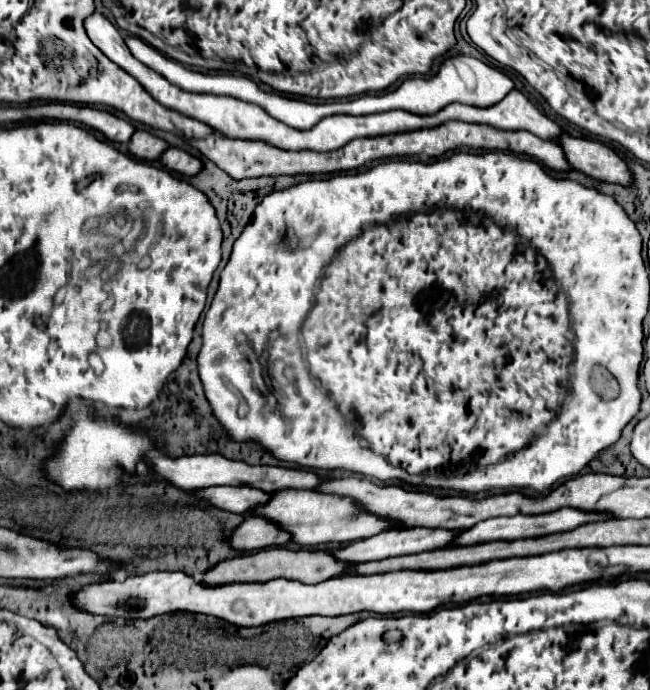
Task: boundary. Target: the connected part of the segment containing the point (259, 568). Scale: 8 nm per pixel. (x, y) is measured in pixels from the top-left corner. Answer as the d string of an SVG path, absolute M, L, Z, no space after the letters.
M270 548L270 550L258 550L252 554L244 554L244 556L220 562L202 576L202 582L210 586L218 586L218 584L230 584L230 582L268 582L274 578L286 578L286 580L298 580L302 584L320 584L328 578L338 578L344 574L346 574L344 562L330 552L310 552L310 550L294 552L288 548Z

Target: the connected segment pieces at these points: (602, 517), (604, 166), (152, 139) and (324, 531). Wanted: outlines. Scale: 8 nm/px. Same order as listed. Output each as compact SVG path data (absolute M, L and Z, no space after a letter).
M560 508L554 512L546 512L546 514L536 514L536 516L502 516L502 518L490 518L490 520L482 520L476 526L462 530L462 534L458 534L458 542L454 542L454 546L470 546L470 544L482 544L482 542L492 542L492 540L522 540L522 538L536 538L536 536L546 536L546 534L554 534L554 532L568 532L574 530L576 526L582 524L590 524L590 522L606 522L612 520L614 516L610 512L584 512L584 510L574 510L574 508Z
M562 134L558 144L562 144L568 162L586 176L620 186L630 186L634 182L628 164L612 148L586 138L572 138L568 134Z
M134 132L130 142L128 142L128 152L136 158L136 160L146 160L146 162L154 162L160 158L160 154L168 148L166 142L162 142L160 138L148 134L148 132Z
M280 490L274 494L268 508L262 506L256 510L256 514L278 522L284 530L292 534L292 542L304 546L316 546L326 542L354 542L386 530L402 530L400 522L390 522L388 518L370 514L348 496L320 494L314 490Z

